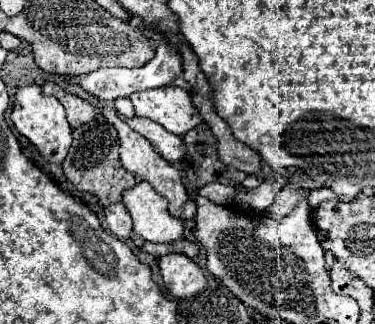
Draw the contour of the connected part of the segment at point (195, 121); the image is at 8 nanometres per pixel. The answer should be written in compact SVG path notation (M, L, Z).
M177 86L137 90L131 94L131 102L135 106L135 116L149 118L177 136L185 136L201 124L201 116L195 110L189 92Z

